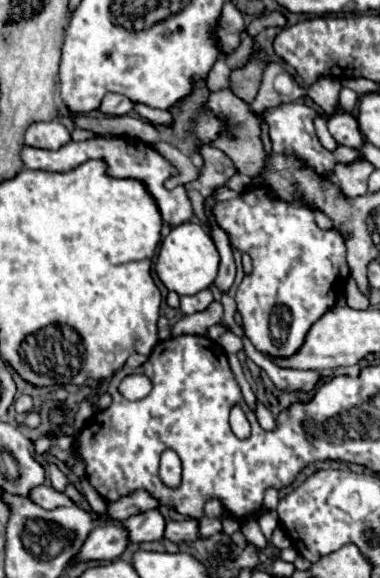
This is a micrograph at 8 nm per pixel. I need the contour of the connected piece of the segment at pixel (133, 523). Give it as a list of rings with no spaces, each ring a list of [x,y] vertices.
[[[148,510],[144,514],[132,516],[124,522],[124,528],[130,534],[130,542],[152,542],[162,540],[166,530],[166,518],[160,514],[160,510]]]

